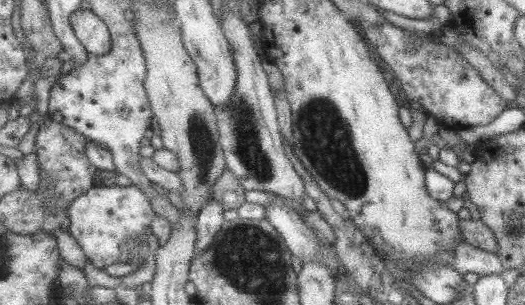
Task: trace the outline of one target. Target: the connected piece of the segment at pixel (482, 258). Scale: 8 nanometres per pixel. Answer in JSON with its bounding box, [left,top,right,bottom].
[452,240,504,276]

